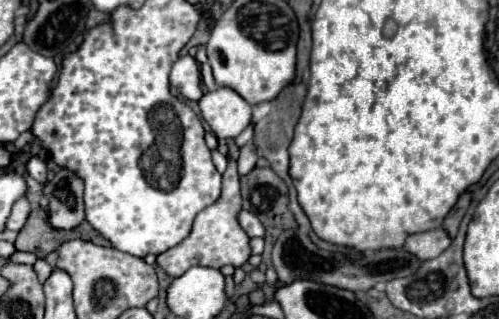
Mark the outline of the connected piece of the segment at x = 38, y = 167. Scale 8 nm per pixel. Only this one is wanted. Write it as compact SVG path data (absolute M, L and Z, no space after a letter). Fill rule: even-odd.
M31 156L31 160L27 162L27 172L37 182L45 182L45 178L47 178L47 164L45 164L45 160L41 160L39 156Z

